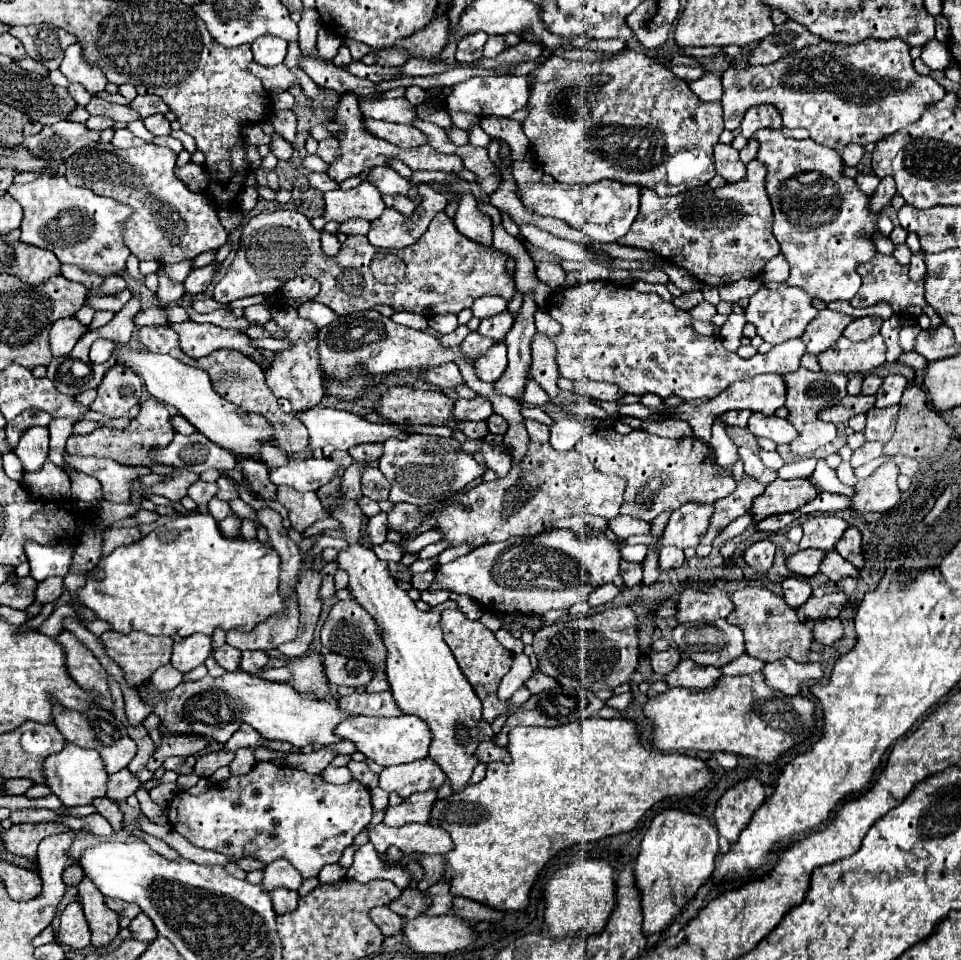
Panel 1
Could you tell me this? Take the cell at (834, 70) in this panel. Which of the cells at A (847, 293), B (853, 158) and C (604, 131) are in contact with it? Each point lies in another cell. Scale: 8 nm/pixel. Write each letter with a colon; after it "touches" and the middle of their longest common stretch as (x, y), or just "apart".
A: touches (825, 145)
B: touches (852, 142)
C: touches (722, 114)

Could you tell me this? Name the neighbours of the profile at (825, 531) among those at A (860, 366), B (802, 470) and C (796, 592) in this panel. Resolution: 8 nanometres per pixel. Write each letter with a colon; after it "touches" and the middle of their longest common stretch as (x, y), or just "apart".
A: apart
B: apart
C: apart

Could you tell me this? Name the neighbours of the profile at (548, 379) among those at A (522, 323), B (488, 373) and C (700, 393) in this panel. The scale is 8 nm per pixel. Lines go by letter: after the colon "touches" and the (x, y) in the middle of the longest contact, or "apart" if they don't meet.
A: touches (530, 353)
B: apart
C: touches (555, 356)

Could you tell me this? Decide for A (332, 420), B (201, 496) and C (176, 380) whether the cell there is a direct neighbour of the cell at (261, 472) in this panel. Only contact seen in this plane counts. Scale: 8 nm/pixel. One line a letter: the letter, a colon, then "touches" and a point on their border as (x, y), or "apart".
A: apart
B: apart
C: touches (249, 458)

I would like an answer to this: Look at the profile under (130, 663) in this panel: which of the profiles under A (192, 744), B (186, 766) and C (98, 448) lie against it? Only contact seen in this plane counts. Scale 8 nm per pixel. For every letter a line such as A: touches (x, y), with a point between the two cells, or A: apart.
A: apart
B: apart
C: apart

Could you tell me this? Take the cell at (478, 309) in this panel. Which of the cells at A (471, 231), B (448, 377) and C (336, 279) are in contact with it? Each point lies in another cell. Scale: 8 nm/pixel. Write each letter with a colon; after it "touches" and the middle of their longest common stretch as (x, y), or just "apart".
A: apart
B: apart
C: touches (488, 295)

